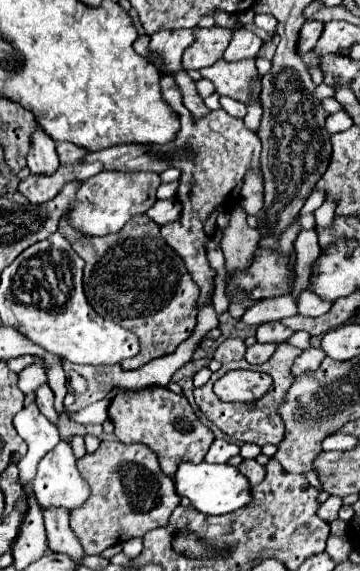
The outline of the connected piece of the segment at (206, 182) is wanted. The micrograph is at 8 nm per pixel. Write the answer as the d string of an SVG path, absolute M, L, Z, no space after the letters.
M173 76L161 78L161 90L163 90L165 102L169 102L171 108L177 110L179 120L181 120L181 130L179 130L175 142L169 142L167 146L111 146L107 150L91 152L73 166L59 166L57 172L53 172L51 176L49 174L29 174L21 182L19 192L23 196L27 196L31 204L43 204L43 202L53 200L67 182L73 182L73 180L81 182L103 170L165 172L167 168L179 168L181 178L179 178L179 194L177 196L183 206L181 220L163 226L161 236L185 260L187 270L191 270L195 282L201 288L199 306L203 306L203 302L207 302L207 298L211 294L211 280L215 278L215 270L207 262L205 242L217 230L217 224L215 224L217 214L229 212L237 206L245 172L249 168L259 168L259 138L245 128L243 120L229 116L225 110L211 112L209 116L205 116L201 120L191 118L189 110L181 102L181 90L175 84Z

